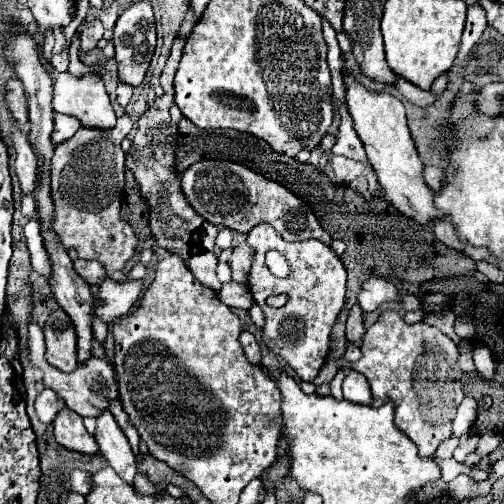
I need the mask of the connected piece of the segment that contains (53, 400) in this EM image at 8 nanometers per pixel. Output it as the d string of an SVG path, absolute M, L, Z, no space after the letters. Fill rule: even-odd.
M45 388L45 390L37 396L37 400L35 400L37 416L39 416L39 420L45 422L45 424L51 424L51 422L55 420L57 412L63 410L63 406L65 406L65 402L63 402L51 388Z

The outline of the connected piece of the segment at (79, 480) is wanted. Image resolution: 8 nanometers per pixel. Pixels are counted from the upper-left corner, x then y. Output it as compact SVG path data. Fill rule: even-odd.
M73 470L71 472L71 492L77 492L77 494L87 494L89 492L89 476L81 470Z

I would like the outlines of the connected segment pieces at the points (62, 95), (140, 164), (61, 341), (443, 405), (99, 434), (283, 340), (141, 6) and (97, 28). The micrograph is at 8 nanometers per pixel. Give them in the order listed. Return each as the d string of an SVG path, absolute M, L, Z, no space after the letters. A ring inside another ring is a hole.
M61 72L53 82L53 110L59 114L75 116L81 120L83 126L93 126L93 128L113 128L117 120L105 84L101 76L93 72L85 76L73 76L69 72Z
M177 38L173 42L171 48L171 56L163 68L161 74L161 88L164 93L161 98L157 98L155 106L149 108L141 120L139 120L139 128L137 128L137 136L131 144L131 150L127 154L127 168L135 174L141 192L147 194L147 206L149 206L149 226L151 232L157 240L157 244L165 250L169 250L171 254L177 254L185 260L185 264L191 268L193 276L203 282L205 286L209 286L211 290L219 292L221 290L221 282L215 274L215 266L217 266L217 256L213 252L215 246L215 236L217 236L217 228L213 224L209 224L207 220L203 220L203 216L199 216L191 204L187 204L187 198L183 198L181 192L181 174L177 172L175 164L175 132L177 132L177 124L171 120L169 116L169 106L173 106L174 102L174 76L181 60L181 52L183 52L185 40Z
M61 308L51 312L43 330L47 344L47 362L63 372L73 372L77 368L75 328L71 328L71 318L67 316L67 312L63 312Z
M383 312L381 318L367 328L361 342L363 356L352 365L339 361L339 365L361 372L371 386L373 406L385 402L395 404L395 426L417 444L421 458L431 458L441 442L449 440L451 424L457 406L463 400L461 376L457 366L457 346L437 328L419 324L405 324L397 312Z
M109 410L99 412L99 416L95 416L95 420L97 420L95 440L99 444L99 452L105 456L109 466L119 476L123 476L123 480L131 482L137 468L135 468L135 456L127 442L127 436L123 434L123 430L119 428L119 424L115 422L115 418L111 416Z
M263 222L247 232L245 240L253 248L253 264L247 274L247 288L253 294L255 304L261 306L265 314L263 344L283 358L305 382L313 382L319 374L323 362L329 354L329 334L335 324L337 314L345 304L345 268L339 256L319 240L287 242L283 240L271 224ZM269 250L279 250L289 262L291 274L287 278L277 278L269 272L265 264L265 254ZM271 294L287 294L289 300L283 308L267 306L265 298Z
M135 2L119 16L115 24L113 44L115 44L115 62L119 66L119 80L129 86L139 86L145 78L145 72L149 68L155 50L155 20L149 2Z
M99 20L85 26L81 30L81 52L91 52L93 48L97 48L97 42L101 40L101 36L103 36L103 24Z

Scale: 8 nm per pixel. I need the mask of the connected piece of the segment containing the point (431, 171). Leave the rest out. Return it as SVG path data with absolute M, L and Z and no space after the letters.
M425 166L425 182L431 190L439 192L441 188L441 182L443 182L443 170L441 168L435 168L435 166Z

